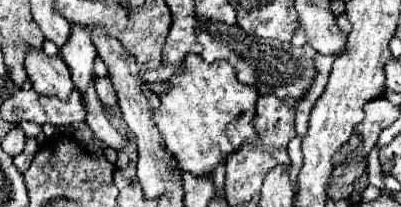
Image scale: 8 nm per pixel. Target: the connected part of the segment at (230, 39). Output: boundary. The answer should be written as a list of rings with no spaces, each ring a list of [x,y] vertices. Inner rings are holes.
[[[197,22],[197,42],[201,42],[203,46],[203,52],[199,56],[205,62],[227,60],[235,68],[237,80],[245,86],[255,88],[259,96],[265,96],[265,86],[269,86],[269,92],[279,98],[287,96],[299,98],[307,94],[307,88],[317,76],[317,70],[313,62],[305,58],[303,48],[293,48],[289,42],[281,40],[253,38],[251,34],[245,34],[245,30],[241,30],[237,24],[225,26],[223,22],[209,22],[209,24]]]

